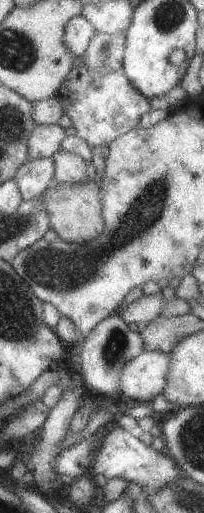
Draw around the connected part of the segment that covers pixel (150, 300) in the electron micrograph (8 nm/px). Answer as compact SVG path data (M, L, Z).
M161 291L144 295L129 303L121 304L116 312L127 324L134 323L141 327L149 323L158 314L162 314L163 298Z

